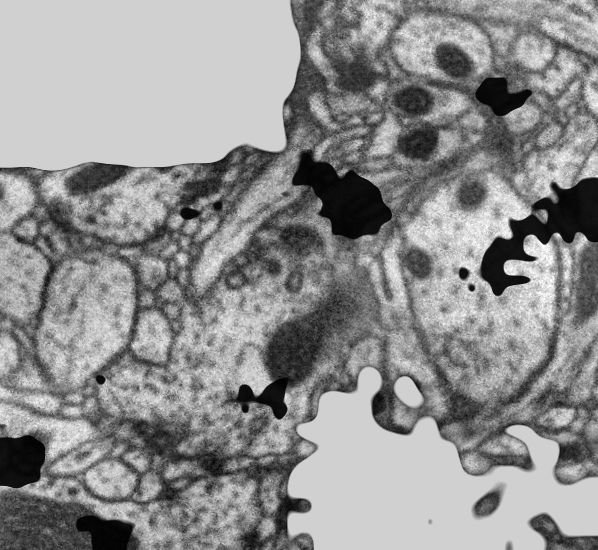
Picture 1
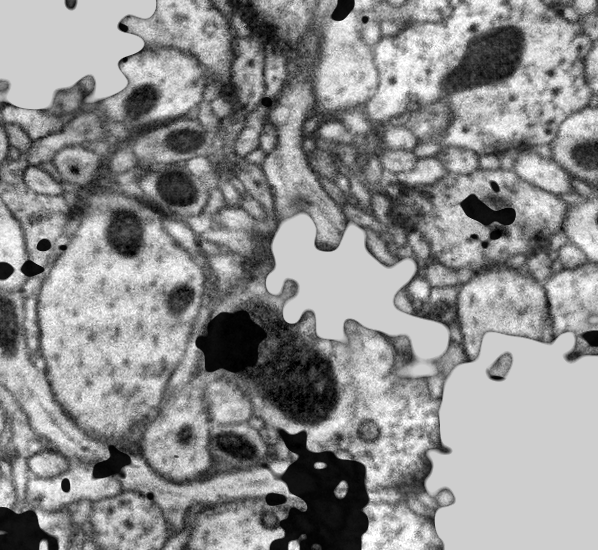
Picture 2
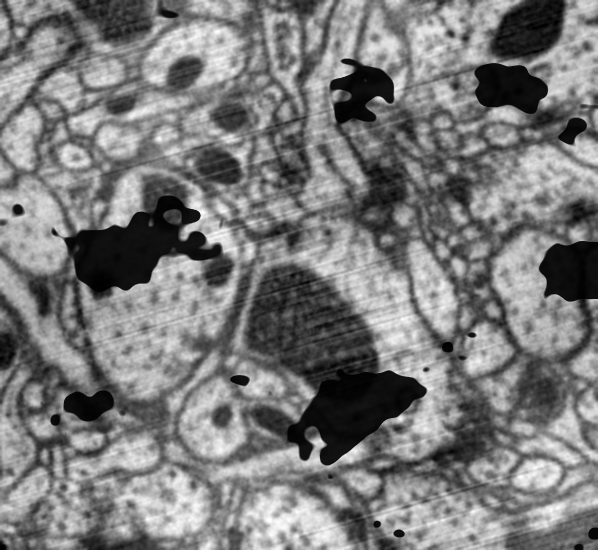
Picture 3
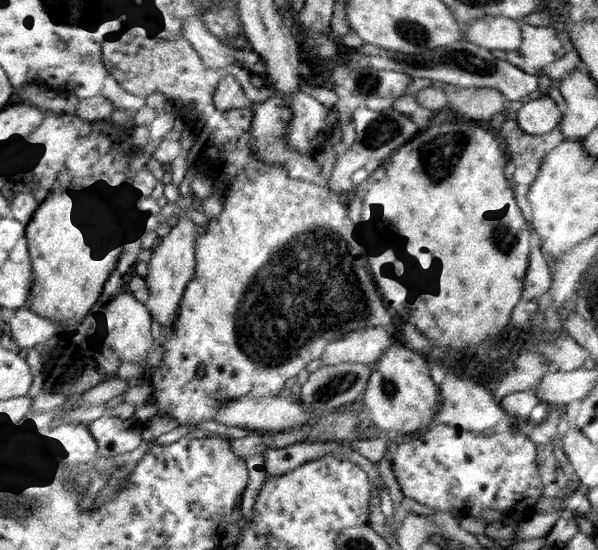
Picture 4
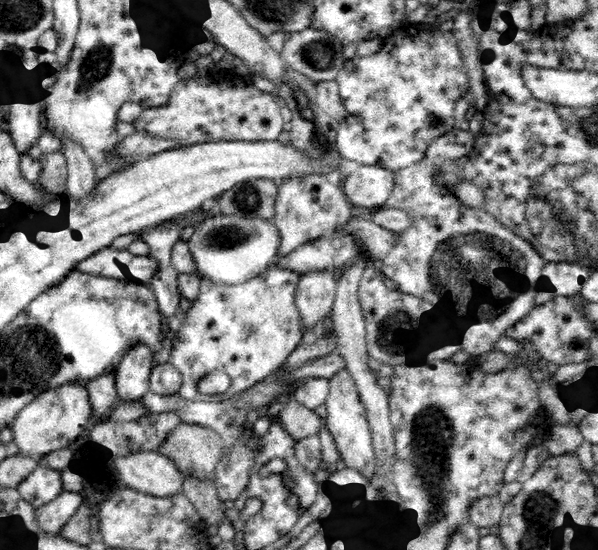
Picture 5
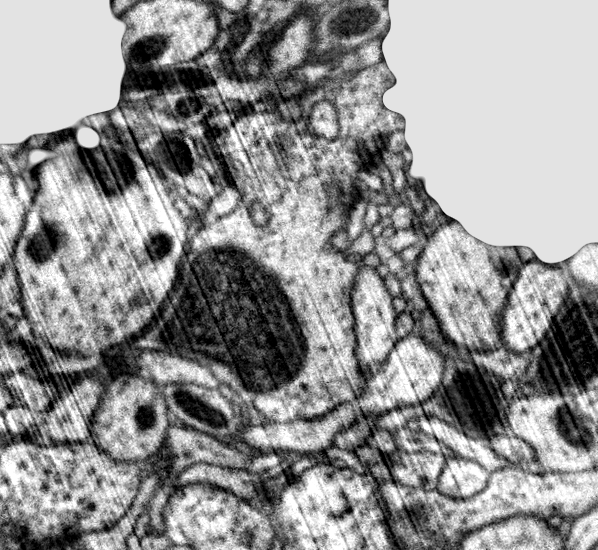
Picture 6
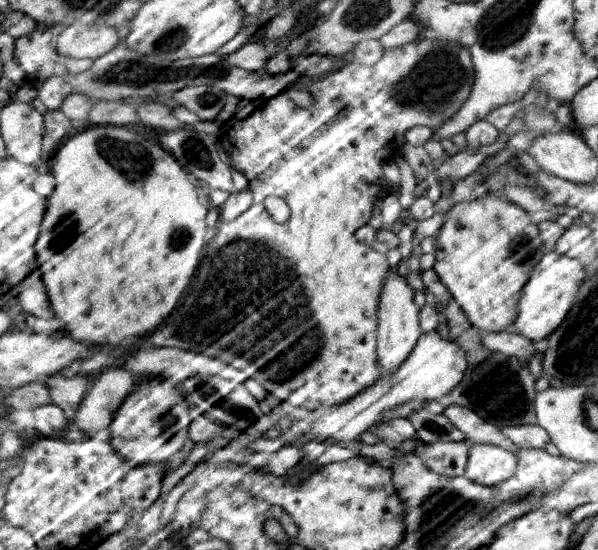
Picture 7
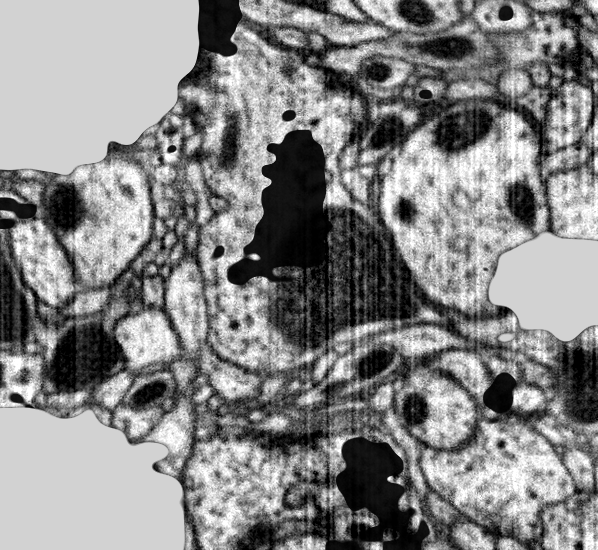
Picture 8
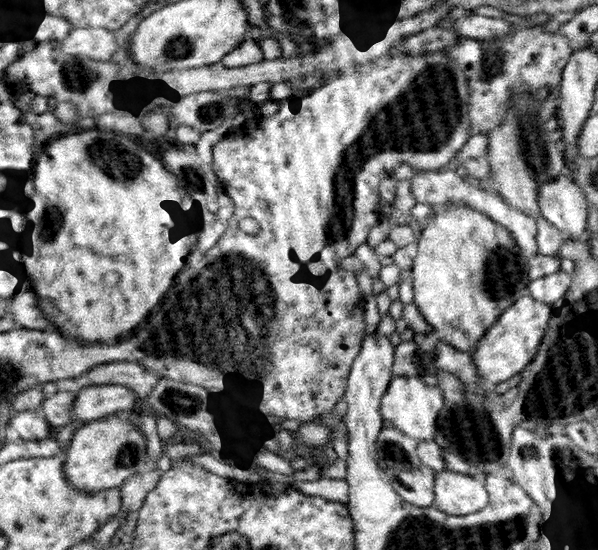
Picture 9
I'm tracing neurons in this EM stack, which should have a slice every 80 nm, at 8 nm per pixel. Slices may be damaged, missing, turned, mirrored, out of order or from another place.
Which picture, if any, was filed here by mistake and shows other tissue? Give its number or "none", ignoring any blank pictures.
5

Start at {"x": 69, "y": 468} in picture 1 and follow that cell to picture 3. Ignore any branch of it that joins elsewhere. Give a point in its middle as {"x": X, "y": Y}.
{"x": 542, "y": 445}

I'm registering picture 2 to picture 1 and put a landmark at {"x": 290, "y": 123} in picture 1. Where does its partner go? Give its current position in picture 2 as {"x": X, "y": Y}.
{"x": 301, "y": 160}

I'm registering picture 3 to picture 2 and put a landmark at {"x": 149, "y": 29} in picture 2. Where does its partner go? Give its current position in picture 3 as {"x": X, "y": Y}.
{"x": 185, "y": 5}

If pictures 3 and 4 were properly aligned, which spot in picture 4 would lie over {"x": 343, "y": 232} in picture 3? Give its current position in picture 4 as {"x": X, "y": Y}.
{"x": 261, "y": 199}

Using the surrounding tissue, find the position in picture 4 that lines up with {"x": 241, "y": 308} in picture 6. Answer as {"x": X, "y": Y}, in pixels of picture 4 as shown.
{"x": 301, "y": 283}

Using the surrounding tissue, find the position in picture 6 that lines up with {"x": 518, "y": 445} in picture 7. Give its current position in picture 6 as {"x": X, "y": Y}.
{"x": 492, "y": 457}

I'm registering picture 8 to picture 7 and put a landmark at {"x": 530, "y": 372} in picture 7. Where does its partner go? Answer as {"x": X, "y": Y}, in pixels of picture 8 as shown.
{"x": 51, "y": 335}

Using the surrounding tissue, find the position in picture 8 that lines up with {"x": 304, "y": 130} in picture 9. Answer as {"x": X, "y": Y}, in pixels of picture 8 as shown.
{"x": 276, "y": 76}

